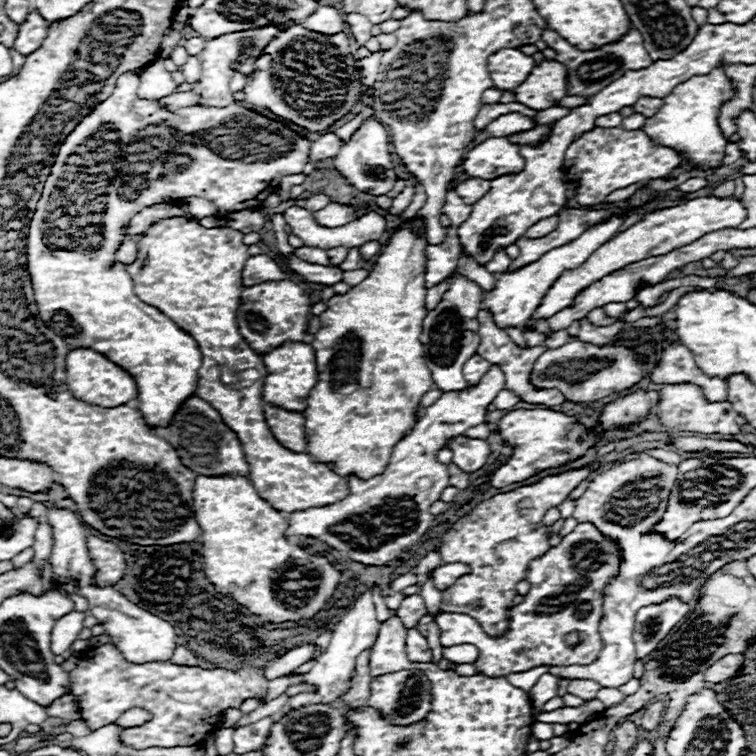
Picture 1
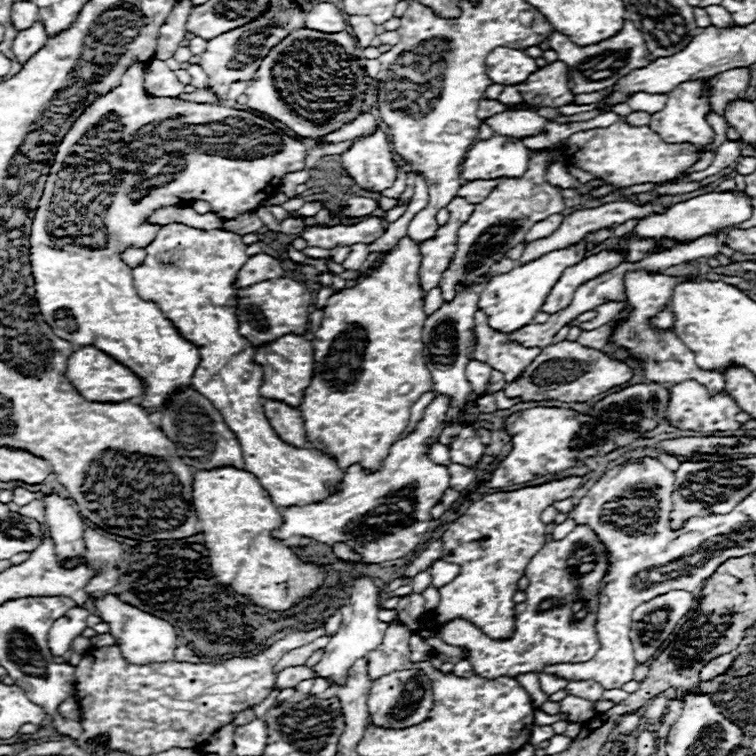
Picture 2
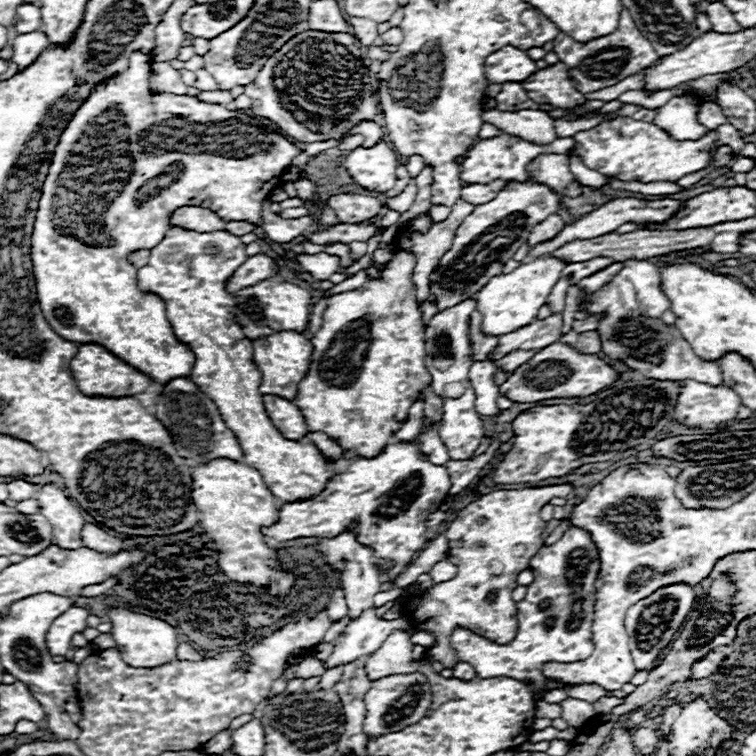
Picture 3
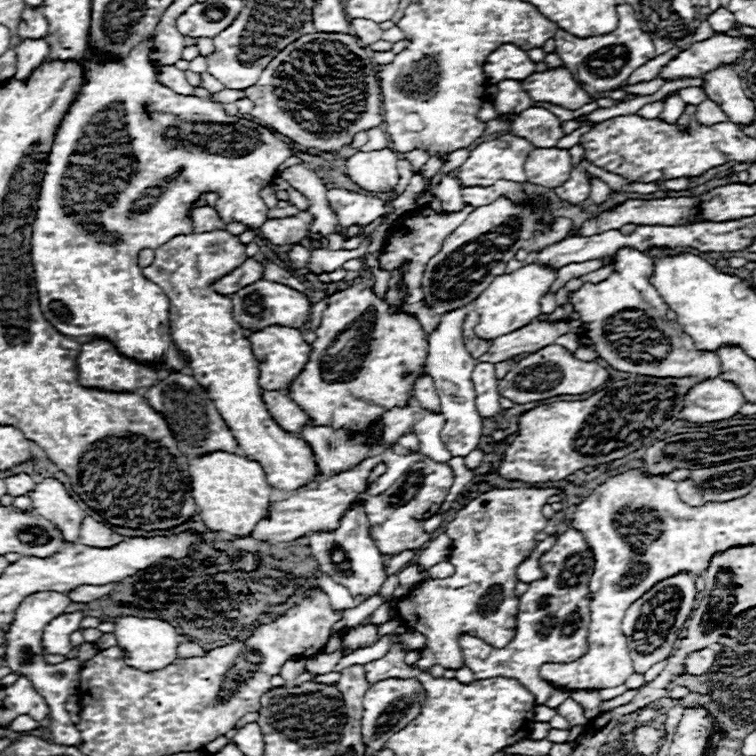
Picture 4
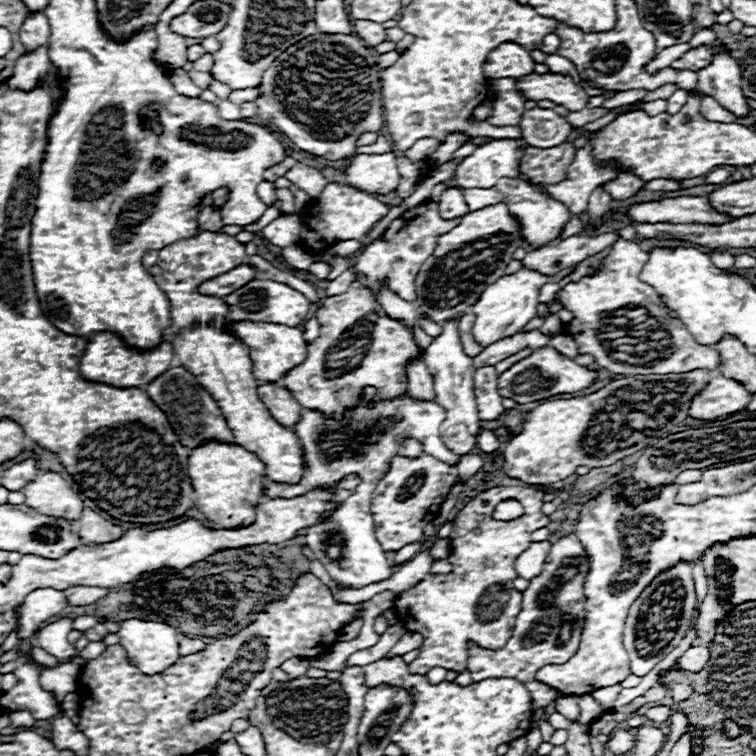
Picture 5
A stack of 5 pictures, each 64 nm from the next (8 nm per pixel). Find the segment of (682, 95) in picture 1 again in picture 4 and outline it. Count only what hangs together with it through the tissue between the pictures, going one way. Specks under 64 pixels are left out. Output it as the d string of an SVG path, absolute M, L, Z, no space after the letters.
M670 96L666 102L664 102L664 110L662 110L662 114L658 116L660 120L664 120L664 122L678 122L678 118L684 114L684 110L686 110L686 104L684 104L684 100L682 98L678 98L678 96Z

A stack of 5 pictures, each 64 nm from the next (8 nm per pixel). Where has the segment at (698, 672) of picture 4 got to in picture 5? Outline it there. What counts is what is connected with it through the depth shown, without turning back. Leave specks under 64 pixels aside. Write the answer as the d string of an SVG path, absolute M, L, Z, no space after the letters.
M692 646L678 660L678 666L688 672L700 672L710 660L710 646Z

